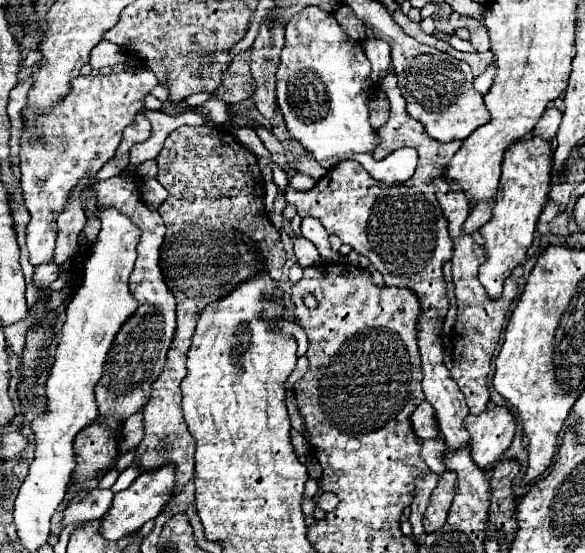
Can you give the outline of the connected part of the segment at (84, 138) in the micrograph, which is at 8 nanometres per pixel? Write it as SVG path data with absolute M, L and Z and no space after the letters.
M140 68L136 74L90 74L76 78L72 94L52 114L44 114L38 120L42 128L42 140L34 140L30 134L20 138L20 170L22 188L26 196L26 208L30 212L26 246L30 252L30 264L40 266L54 260L56 244L56 214L64 208L72 186L80 178L96 174L116 152L122 132L132 124L138 110L144 106L142 98L158 84L152 70Z

